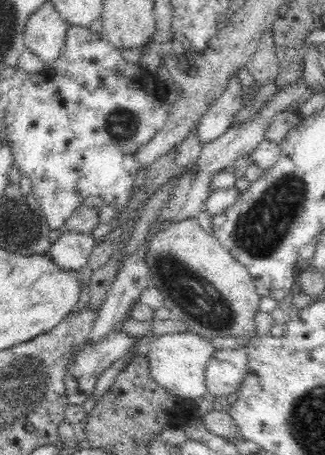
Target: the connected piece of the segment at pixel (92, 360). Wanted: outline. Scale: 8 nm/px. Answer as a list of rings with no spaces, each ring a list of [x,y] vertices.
[[[117,330],[96,343],[85,343],[83,352],[65,373],[65,387],[70,404],[83,406],[93,394],[97,377],[111,364],[131,352],[141,335]]]

